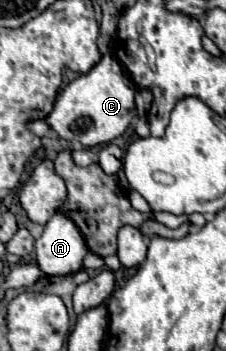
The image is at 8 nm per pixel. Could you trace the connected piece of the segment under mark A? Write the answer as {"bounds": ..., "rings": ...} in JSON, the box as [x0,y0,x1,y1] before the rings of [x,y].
{"bounds":[35,212,89,276],"rings":[[[57,212],[45,224],[43,234],[35,240],[39,270],[49,276],[65,276],[81,270],[87,252],[89,248],[81,230],[63,212]]]}

